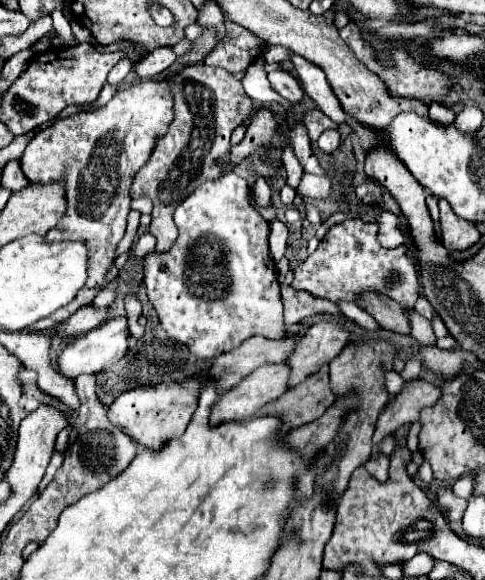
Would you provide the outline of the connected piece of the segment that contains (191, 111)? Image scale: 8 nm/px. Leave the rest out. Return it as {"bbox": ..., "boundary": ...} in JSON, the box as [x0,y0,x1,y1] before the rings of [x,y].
{"bbox":[131,65,251,251],"boundary":[[[191,65],[169,75],[165,85],[173,95],[173,121],[167,133],[157,139],[149,161],[135,173],[131,183],[131,199],[149,197],[153,201],[149,231],[157,237],[157,251],[165,251],[177,239],[177,227],[173,223],[175,207],[201,183],[233,171],[233,167],[219,167],[217,159],[229,159],[231,133],[251,115],[251,99],[241,81],[219,67]]]}

